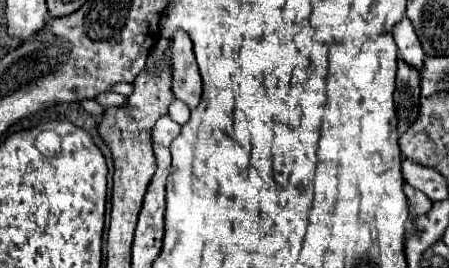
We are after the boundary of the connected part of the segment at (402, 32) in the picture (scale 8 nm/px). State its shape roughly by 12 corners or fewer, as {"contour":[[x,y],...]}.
{"contour":[[409,18],[393,28],[401,58],[417,70],[425,52]]}

